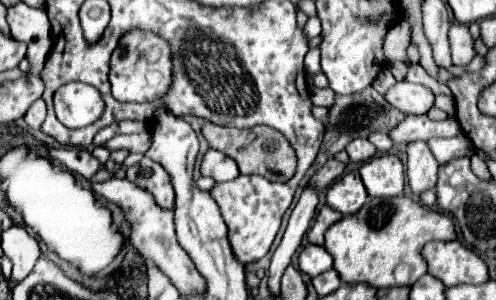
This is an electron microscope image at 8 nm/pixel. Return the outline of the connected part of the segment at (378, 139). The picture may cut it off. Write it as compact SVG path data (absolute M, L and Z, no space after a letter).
M372 133L368 139L370 139L370 141L376 145L376 149L382 151L382 153L392 147L392 141L388 141L388 135L386 135L386 133Z

